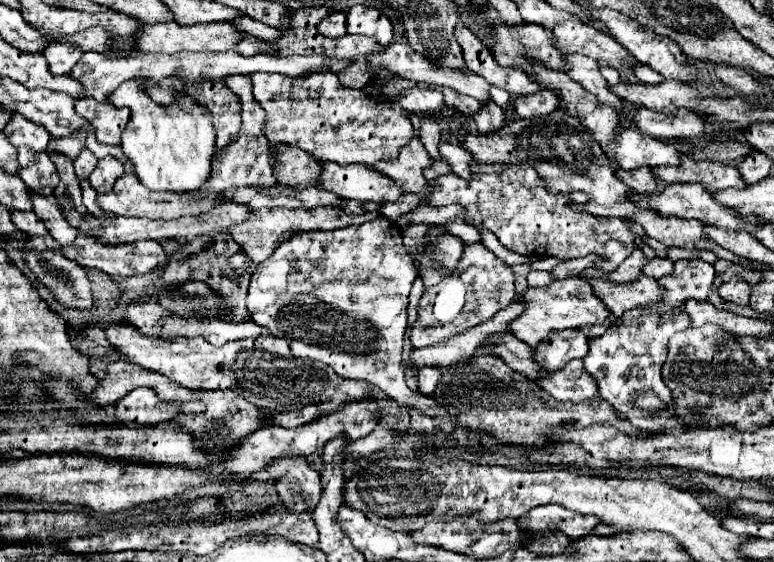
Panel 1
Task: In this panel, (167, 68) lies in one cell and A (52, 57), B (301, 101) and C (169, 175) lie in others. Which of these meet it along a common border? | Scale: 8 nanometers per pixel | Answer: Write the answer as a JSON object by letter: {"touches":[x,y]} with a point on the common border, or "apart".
{"A":{"touches":[78,61]},"B":{"touches":[276,72]},"C":{"touches":[121,84]}}

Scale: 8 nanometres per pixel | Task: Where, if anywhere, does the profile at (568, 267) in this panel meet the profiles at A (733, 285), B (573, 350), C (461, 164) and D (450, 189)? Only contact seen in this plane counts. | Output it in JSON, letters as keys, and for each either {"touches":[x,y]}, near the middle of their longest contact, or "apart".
{"A":"apart","B":"apart","C":"apart","D":{"touches":[586,256]}}

